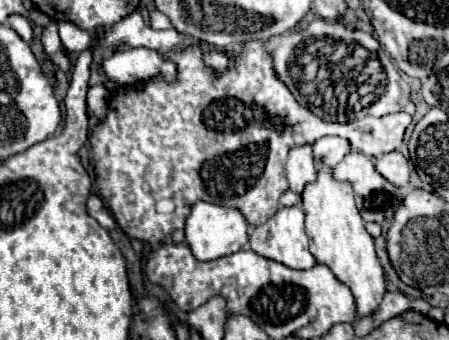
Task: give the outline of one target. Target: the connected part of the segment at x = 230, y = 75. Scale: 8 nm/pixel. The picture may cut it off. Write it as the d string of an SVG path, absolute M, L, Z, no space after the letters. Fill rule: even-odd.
M247 41L235 49L227 49L225 53L229 59L233 59L233 65L229 71L219 75L205 67L201 45L181 51L181 55L163 55L177 65L177 79L173 83L153 77L145 83L119 87L109 95L105 119L93 125L89 133L89 161L95 171L95 185L113 211L117 225L129 237L147 241L153 247L165 241L175 229L185 225L193 203L207 201L235 207L243 213L247 223L255 227L249 237L249 245L255 253L279 261L291 269L311 269L317 261L307 247L301 207L293 205L279 209L279 197L289 189L285 177L285 159L289 149L315 143L325 135L339 135L349 139L355 151L361 151L367 157L381 157L401 147L405 129L411 123L411 115L393 113L385 117L365 117L351 123L325 123L309 109L301 107L285 83L277 79L277 73L273 71L273 57L269 51L265 51L261 41Z

